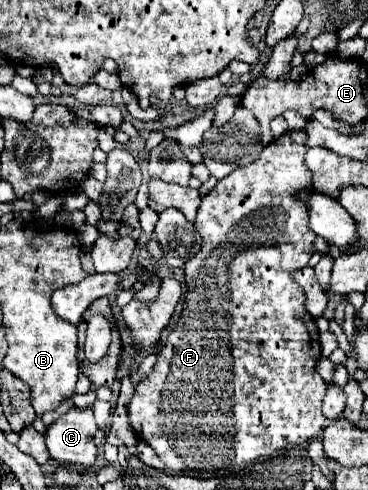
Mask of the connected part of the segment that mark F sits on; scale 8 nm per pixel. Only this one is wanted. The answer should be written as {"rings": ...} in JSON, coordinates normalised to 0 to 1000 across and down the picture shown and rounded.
{"rings":[[[826,265],[777,269],[772,278],[734,290],[712,306],[701,331],[685,331],[679,339],[652,339],[647,347],[636,347],[630,355],[603,363],[587,376],[587,384],[565,400],[549,404],[549,416],[538,424],[538,441],[527,449],[527,461],[533,461],[538,478],[549,482],[549,506],[500,543],[505,547],[500,633],[495,633],[484,657],[473,661],[467,678],[457,682],[451,706],[435,714],[413,759],[402,763],[402,771],[391,780],[380,780],[380,788],[364,800],[359,820],[348,829],[353,869],[364,873],[370,890],[386,894],[429,927],[429,935],[451,947],[451,959],[478,959],[478,963],[620,959],[620,955],[636,955],[652,947],[690,943],[701,935],[723,935],[750,918],[837,902],[837,898],[870,890],[870,882],[886,873],[886,853],[875,845],[875,812],[886,804],[886,780],[875,776],[875,767],[859,767],[859,739],[875,727],[870,702],[864,702],[864,669],[859,669],[853,649],[837,641],[837,633],[826,624],[826,616],[832,616],[826,592],[788,563],[799,551],[821,551],[837,543],[837,531],[853,518],[853,490],[859,490],[859,478],[837,465],[832,420],[821,420],[821,412],[810,412],[810,404],[799,404],[799,396],[810,388],[842,384],[842,347],[832,347],[832,335],[826,335],[826,314],[832,314],[826,286],[832,286]]]}

